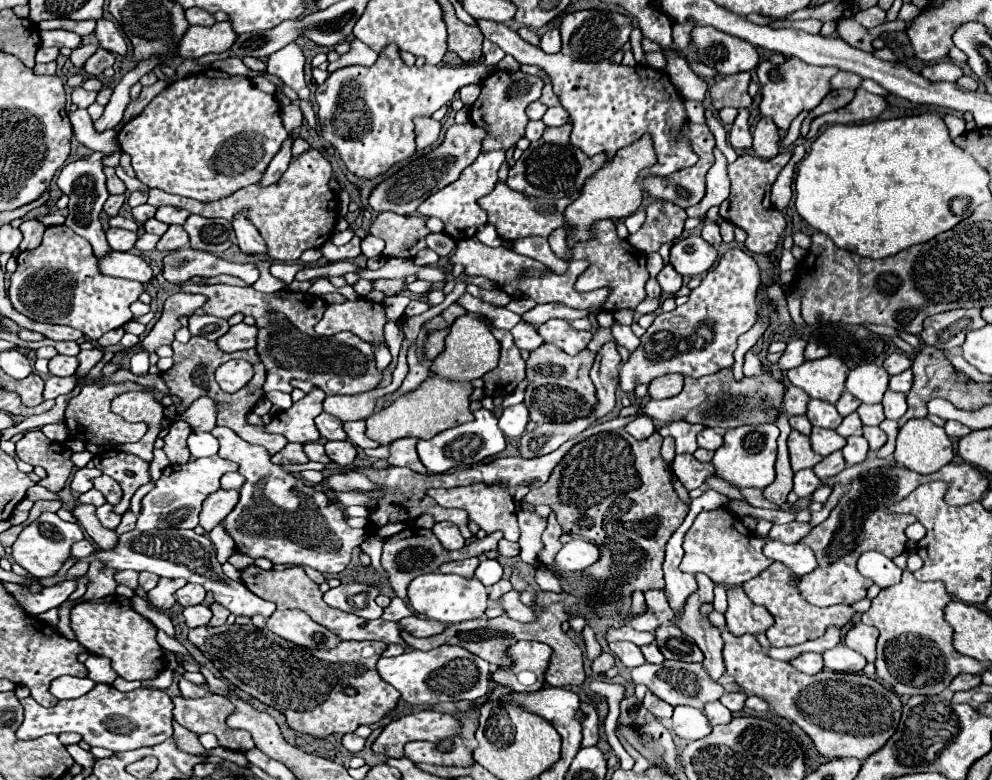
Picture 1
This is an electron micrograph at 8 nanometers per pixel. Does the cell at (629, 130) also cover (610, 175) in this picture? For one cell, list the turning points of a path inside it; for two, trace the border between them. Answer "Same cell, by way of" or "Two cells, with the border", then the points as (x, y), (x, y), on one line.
Two cells, with the border (606, 161), (610, 162), (616, 156), (616, 153), (620, 152), (620, 149), (632, 145), (632, 143), (641, 139), (645, 134), (652, 138), (653, 146)

